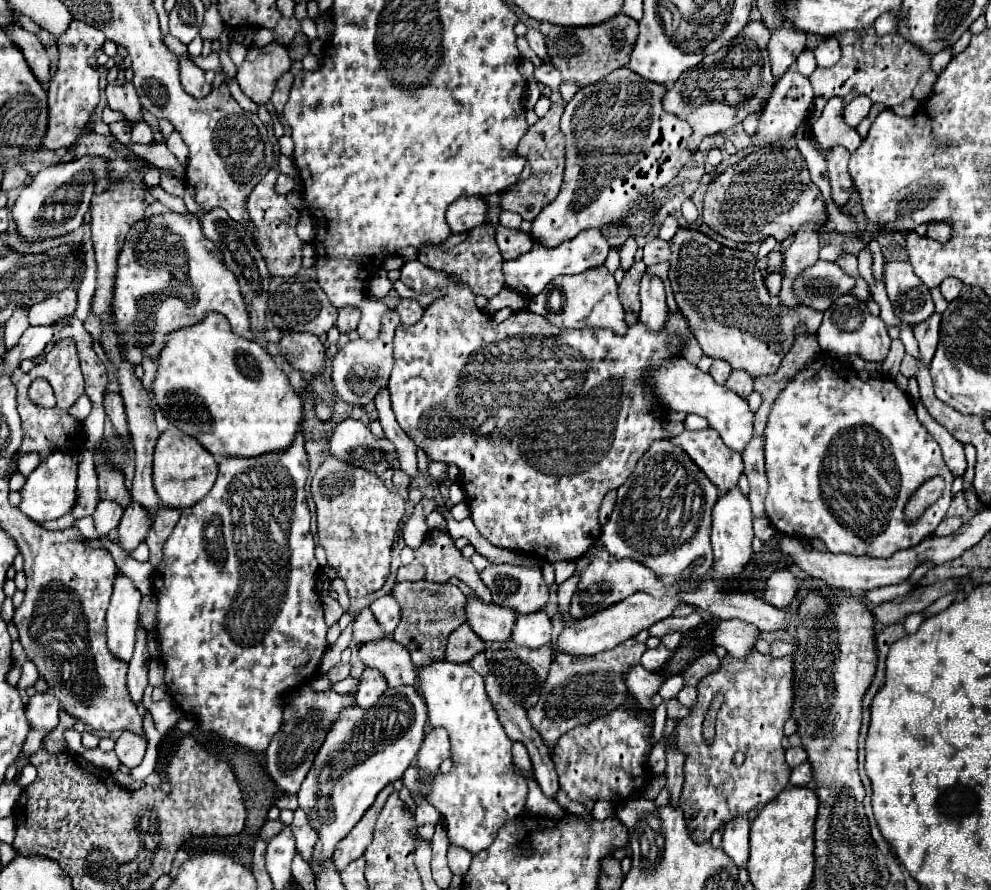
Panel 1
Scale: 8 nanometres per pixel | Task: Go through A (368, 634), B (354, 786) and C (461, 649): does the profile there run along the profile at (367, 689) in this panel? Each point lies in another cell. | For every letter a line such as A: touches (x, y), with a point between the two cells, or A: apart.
A: apart
B: touches (372, 704)
C: apart

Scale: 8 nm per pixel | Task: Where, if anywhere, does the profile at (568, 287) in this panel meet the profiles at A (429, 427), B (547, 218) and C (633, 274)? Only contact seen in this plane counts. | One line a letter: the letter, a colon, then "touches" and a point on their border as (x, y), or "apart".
A: touches (576, 328)
B: apart
C: touches (620, 300)

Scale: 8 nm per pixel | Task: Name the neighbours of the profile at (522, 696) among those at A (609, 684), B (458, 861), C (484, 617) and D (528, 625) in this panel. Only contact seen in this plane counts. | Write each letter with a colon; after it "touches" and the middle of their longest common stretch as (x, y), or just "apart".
A: touches (544, 683)
B: apart
C: touches (497, 641)
D: touches (527, 647)

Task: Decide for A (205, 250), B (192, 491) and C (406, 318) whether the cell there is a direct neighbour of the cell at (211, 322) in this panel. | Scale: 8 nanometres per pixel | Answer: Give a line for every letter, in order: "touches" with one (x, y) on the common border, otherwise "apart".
A: touches (199, 321)
B: touches (194, 439)
C: apart

